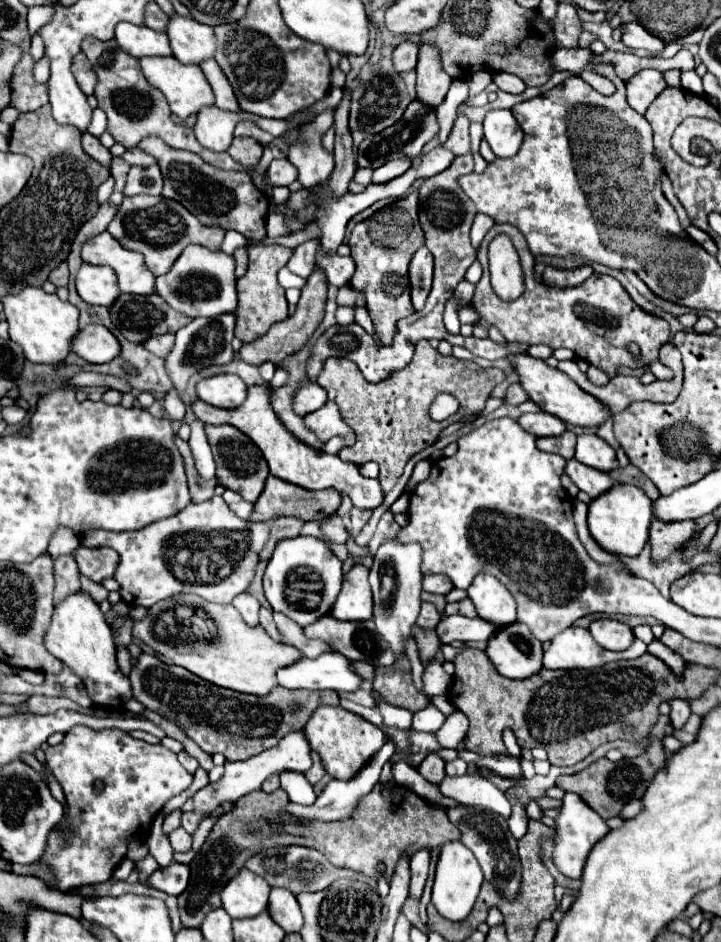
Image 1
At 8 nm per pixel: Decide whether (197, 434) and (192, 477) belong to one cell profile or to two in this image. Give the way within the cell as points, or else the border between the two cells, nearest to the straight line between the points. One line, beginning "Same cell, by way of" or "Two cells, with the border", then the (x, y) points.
Two cells, with the border (188, 443), (199, 477), (204, 480), (216, 478)

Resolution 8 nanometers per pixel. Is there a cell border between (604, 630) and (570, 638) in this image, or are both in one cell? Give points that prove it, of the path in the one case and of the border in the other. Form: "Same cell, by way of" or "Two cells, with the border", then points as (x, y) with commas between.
Two cells, with the border (589, 628), (589, 631), (591, 632), (593, 639), (595, 639), (595, 641), (599, 645), (601, 645), (601, 647), (604, 647), (609, 651), (616, 652)

